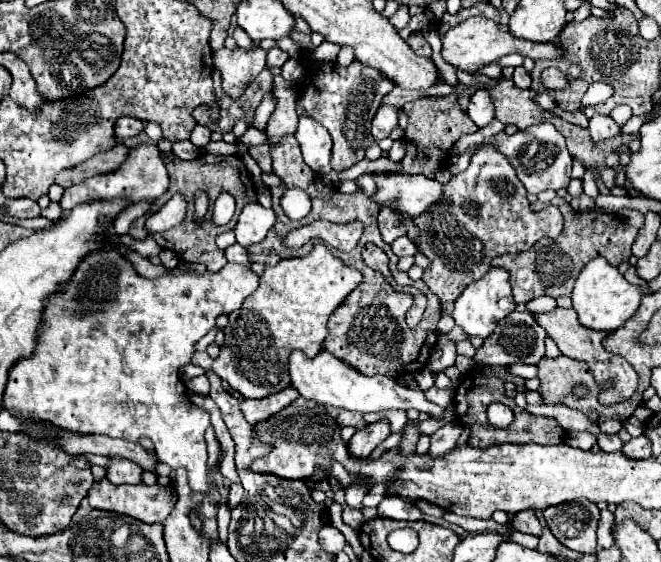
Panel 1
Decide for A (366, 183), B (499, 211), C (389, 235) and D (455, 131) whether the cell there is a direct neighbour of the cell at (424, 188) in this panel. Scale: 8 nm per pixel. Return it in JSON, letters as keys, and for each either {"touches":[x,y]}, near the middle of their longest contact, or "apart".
{"A":{"touches":[375,185]},"B":{"touches":[432,205]},"C":{"touches":[394,210]},"D":{"touches":[416,173]}}

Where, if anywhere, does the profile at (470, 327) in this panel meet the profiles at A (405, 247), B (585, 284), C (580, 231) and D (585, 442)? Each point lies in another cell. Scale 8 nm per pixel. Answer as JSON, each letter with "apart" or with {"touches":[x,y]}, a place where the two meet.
{"A":"apart","B":"apart","C":{"touches":[508,281]},"D":"apart"}

